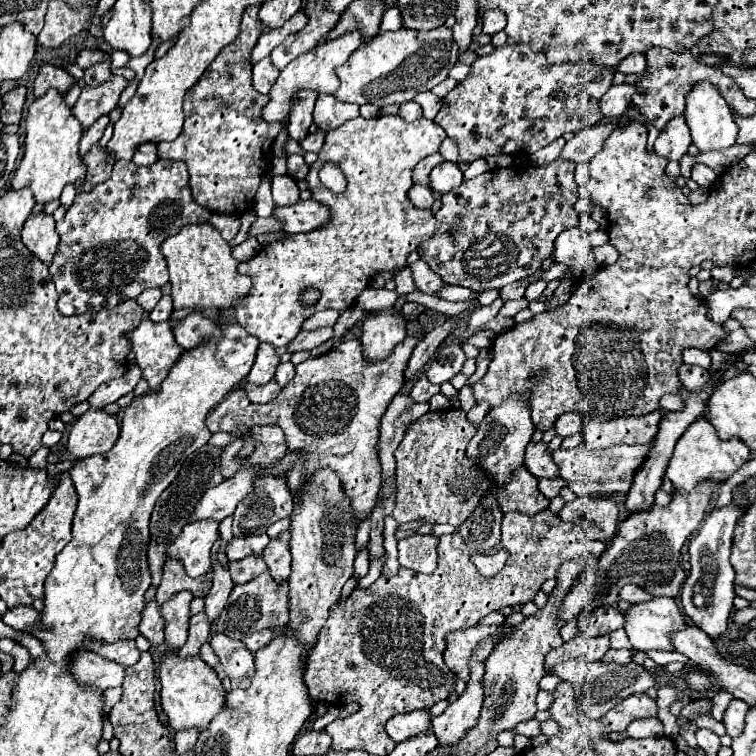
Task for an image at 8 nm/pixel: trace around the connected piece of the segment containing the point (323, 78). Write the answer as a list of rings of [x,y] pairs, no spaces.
[[[354,30],[354,32],[346,32],[338,38],[328,38],[328,40],[322,40],[318,42],[314,48],[310,48],[308,52],[304,52],[302,56],[298,56],[288,68],[284,68],[280,72],[280,78],[276,80],[274,88],[270,90],[270,102],[264,106],[264,120],[268,122],[280,122],[282,126],[288,122],[288,114],[290,114],[290,108],[292,108],[292,100],[294,100],[294,94],[296,90],[304,90],[304,88],[312,88],[316,90],[318,94],[332,94],[336,88],[338,88],[338,76],[334,74],[334,70],[338,66],[342,66],[348,56],[360,48],[364,44],[362,40],[362,32]]]

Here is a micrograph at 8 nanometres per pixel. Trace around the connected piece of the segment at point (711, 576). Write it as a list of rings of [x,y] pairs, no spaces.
[[[736,504],[714,508],[702,526],[698,528],[696,536],[690,540],[688,552],[690,552],[690,574],[682,584],[680,600],[684,614],[698,626],[702,632],[706,632],[710,638],[718,638],[726,632],[728,620],[732,614],[732,600],[734,600],[734,570],[730,566],[730,546],[734,536],[734,526],[738,518],[742,516],[742,508]]]

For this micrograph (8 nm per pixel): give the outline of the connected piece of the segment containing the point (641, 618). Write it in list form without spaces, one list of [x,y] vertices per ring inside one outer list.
[[[664,596],[662,598],[652,598],[652,600],[642,602],[642,604],[632,604],[630,610],[624,616],[626,616],[624,630],[626,630],[632,646],[636,650],[644,650],[644,652],[646,650],[672,650],[670,634],[688,626],[684,614],[676,606],[674,598],[664,598]]]

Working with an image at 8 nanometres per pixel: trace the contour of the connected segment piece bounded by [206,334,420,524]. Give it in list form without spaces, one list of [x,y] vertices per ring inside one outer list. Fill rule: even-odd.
[[[408,334],[406,340],[402,340],[386,360],[378,360],[378,364],[366,364],[366,360],[362,360],[362,344],[358,340],[340,342],[330,352],[298,364],[292,382],[266,404],[250,402],[246,390],[236,388],[208,414],[206,426],[210,432],[230,432],[238,436],[254,424],[278,424],[286,434],[288,450],[306,456],[288,476],[290,490],[296,492],[314,470],[332,468],[342,480],[344,494],[352,498],[352,508],[360,524],[364,516],[372,512],[380,490],[382,470],[376,448],[380,418],[404,384],[402,374],[418,340],[418,336]]]

